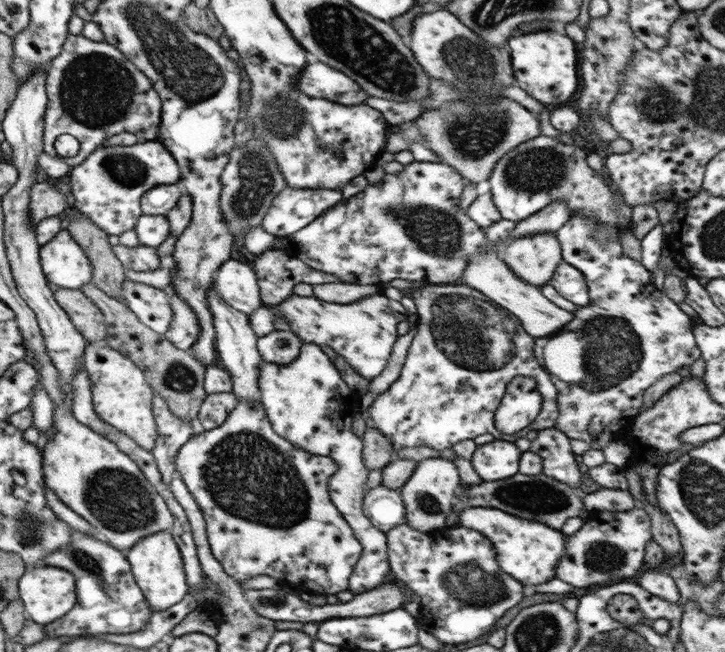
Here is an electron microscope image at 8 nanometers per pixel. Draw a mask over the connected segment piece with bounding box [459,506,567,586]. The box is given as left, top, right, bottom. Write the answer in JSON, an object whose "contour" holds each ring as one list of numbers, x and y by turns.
{"contour":[[468,507,459,518,462,526,477,530,490,539,500,568,524,586,538,586,556,576,556,566,565,553,567,543,566,535,561,530,554,530,543,522,508,514,499,508]]}

